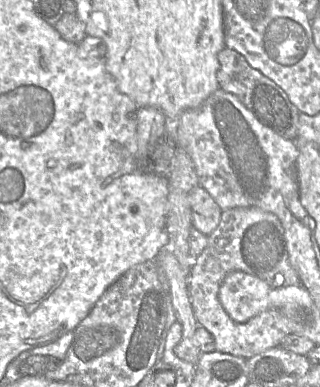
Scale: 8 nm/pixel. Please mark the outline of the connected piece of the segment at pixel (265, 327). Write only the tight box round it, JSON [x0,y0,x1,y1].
[188,207,302,359]

